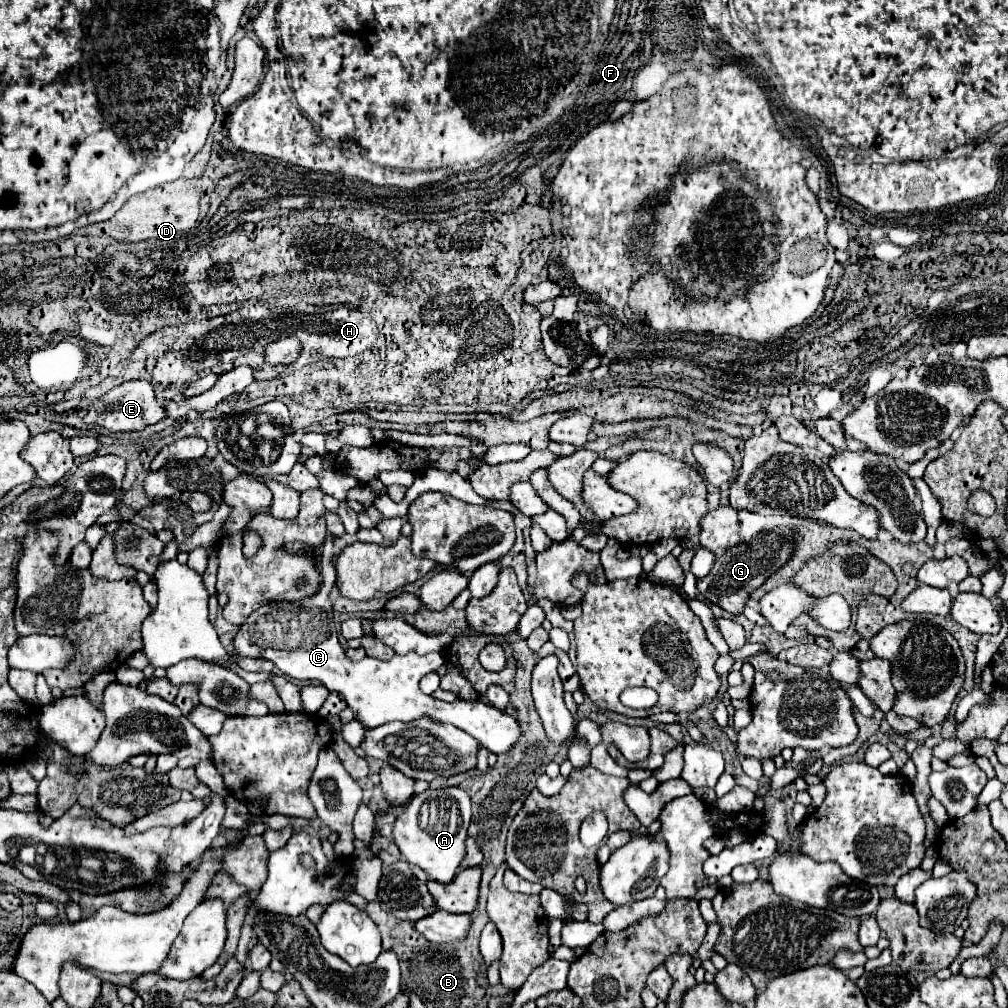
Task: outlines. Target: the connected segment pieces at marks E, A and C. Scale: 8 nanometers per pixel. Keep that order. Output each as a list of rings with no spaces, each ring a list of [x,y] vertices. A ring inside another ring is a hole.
[[[131,380],[99,396],[83,416],[83,422],[105,426],[111,432],[131,432],[131,430],[143,430],[149,424],[157,424],[163,418],[165,418],[165,408],[157,402],[155,396],[151,396],[151,386],[139,384],[139,380]]]
[[[449,788],[447,792],[441,790],[425,790],[421,796],[417,796],[417,800],[413,802],[413,806],[409,806],[393,824],[393,840],[399,846],[403,858],[419,868],[423,868],[433,880],[441,882],[441,884],[449,884],[457,870],[461,860],[465,858],[465,838],[467,838],[467,826],[471,820],[471,802],[469,802],[469,794],[461,788]],[[427,800],[439,800],[437,802],[437,810],[435,814],[429,818],[427,826],[419,826],[419,810],[423,806],[423,802]]]
[[[331,534],[325,536],[325,542],[321,546],[323,552],[323,562],[321,562],[321,588],[317,594],[299,600],[299,602],[271,602],[265,604],[261,608],[257,608],[247,622],[239,628],[237,636],[235,636],[235,652],[241,656],[249,656],[249,658],[265,658],[269,662],[273,662],[283,674],[297,678],[297,680],[317,680],[319,684],[327,686],[331,692],[339,692],[345,696],[345,700],[349,702],[349,708],[353,710],[355,718],[365,726],[365,728],[377,728],[383,726],[387,722],[399,720],[399,722],[411,722],[417,718],[429,718],[433,722],[441,722],[441,724],[453,724],[461,730],[465,730],[467,734],[471,734],[475,740],[481,742],[481,746],[485,746],[489,752],[501,754],[505,750],[511,750],[513,744],[517,742],[517,738],[521,736],[521,730],[517,726],[517,720],[505,712],[499,712],[493,706],[483,704],[481,700],[475,702],[465,702],[465,700],[457,700],[451,704],[445,704],[443,700],[437,700],[433,696],[427,696],[419,690],[419,680],[423,674],[437,670],[443,664],[443,656],[439,652],[429,652],[429,654],[417,654],[417,652],[409,652],[405,656],[393,656],[391,660],[377,660],[377,658],[363,658],[361,662],[353,662],[345,656],[345,650],[339,644],[337,638],[337,630],[335,630],[335,622],[333,622],[333,604],[331,604],[331,592],[335,586],[335,570],[331,560],[339,554],[341,548],[347,546],[347,538],[345,542],[341,538],[335,538]]]

